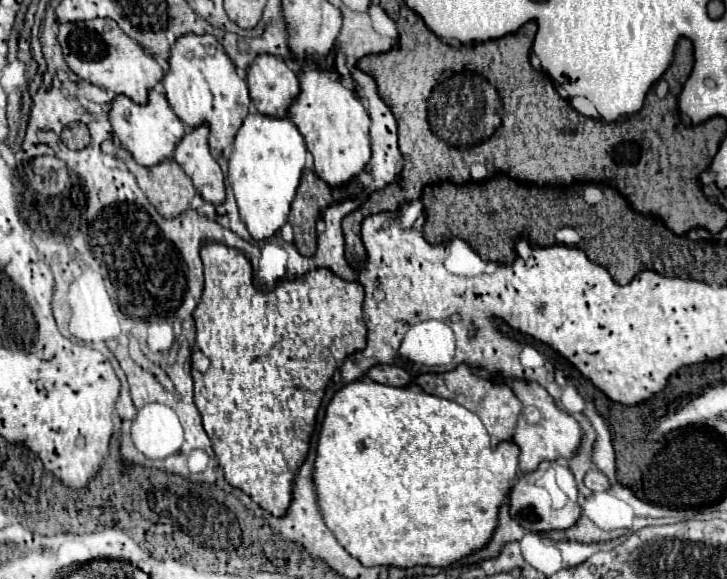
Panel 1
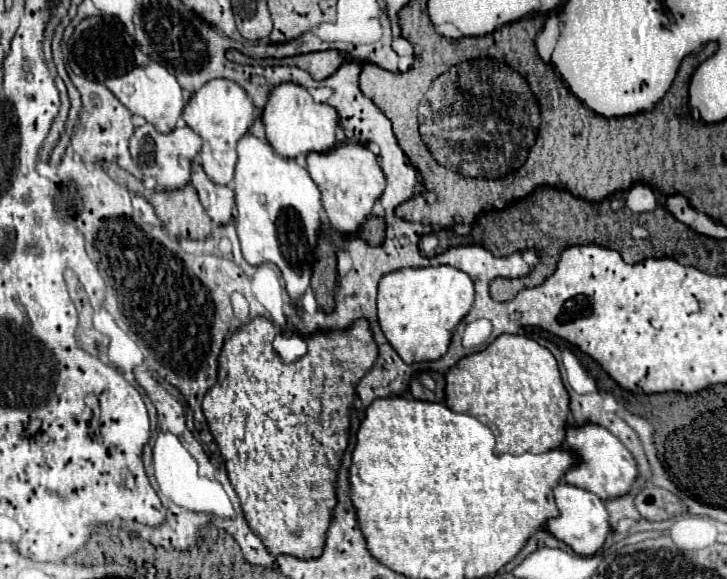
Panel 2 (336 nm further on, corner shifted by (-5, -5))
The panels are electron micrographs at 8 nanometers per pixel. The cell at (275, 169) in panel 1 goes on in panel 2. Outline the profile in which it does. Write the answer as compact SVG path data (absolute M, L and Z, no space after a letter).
M246 134L238 142L238 162L234 172L234 196L236 196L236 230L242 246L242 254L250 264L264 264L274 262L286 280L286 290L292 298L292 304L298 306L298 296L310 286L312 274L312 260L316 248L316 236L320 230L320 192L318 186L312 182L306 166L300 166L294 158L280 156L268 142Z

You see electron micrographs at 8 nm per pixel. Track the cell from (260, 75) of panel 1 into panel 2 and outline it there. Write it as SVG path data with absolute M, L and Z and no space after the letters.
M282 82L272 88L262 112L262 122L268 142L278 154L284 154L286 158L296 158L298 154L308 152L326 152L336 146L336 110L332 110L328 104L316 104L304 86L294 82Z

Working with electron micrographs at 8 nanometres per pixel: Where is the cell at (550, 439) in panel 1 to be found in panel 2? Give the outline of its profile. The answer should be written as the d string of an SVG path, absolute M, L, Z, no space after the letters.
M584 422L584 426L568 424L564 444L578 458L578 462L564 474L564 482L578 486L578 488L586 488L602 500L624 496L630 490L630 486L638 474L636 462L634 462L632 454L622 446L622 442L612 432L608 432L602 426L596 426L592 422Z

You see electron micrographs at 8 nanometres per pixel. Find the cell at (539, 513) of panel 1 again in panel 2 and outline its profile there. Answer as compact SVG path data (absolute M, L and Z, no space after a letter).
M560 482L554 488L554 498L556 498L556 506L558 506L560 516L558 518L550 518L546 522L548 532L556 540L568 544L576 554L582 554L582 556L594 554L604 544L604 540L606 540L606 536L610 532L608 512L606 512L604 502L596 494L592 494L588 490L582 490L578 486L566 484L566 482Z

